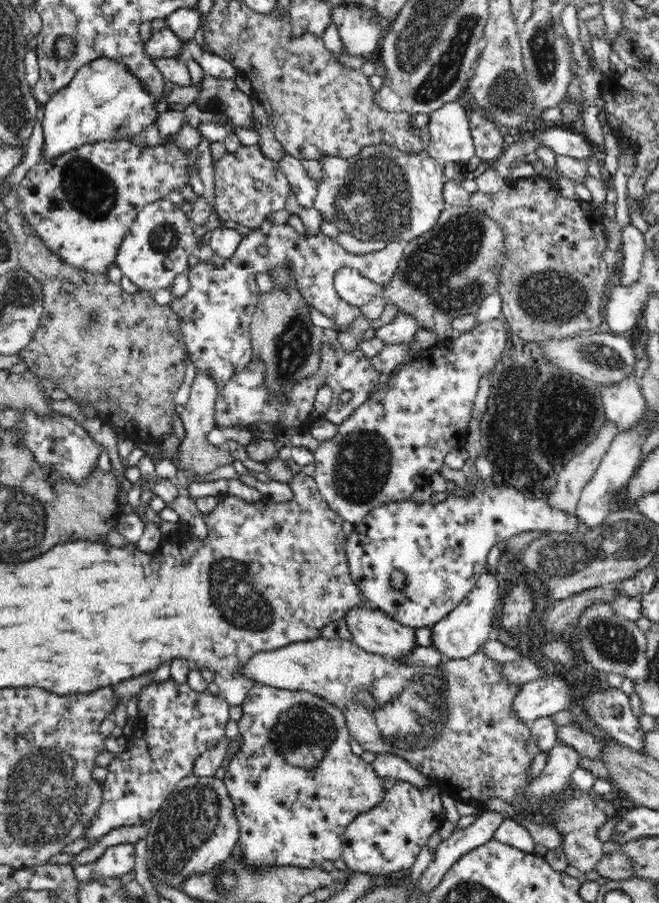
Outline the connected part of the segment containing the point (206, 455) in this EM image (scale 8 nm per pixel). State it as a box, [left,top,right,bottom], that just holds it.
[177,372,234,482]

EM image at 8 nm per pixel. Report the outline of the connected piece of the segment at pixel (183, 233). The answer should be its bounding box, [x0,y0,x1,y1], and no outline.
[116,198,200,292]

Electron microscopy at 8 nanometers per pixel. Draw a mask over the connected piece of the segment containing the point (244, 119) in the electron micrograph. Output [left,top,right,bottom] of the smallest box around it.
[157,74,259,137]

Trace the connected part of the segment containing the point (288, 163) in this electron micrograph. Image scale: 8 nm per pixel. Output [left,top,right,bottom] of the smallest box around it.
[278,151,318,209]

